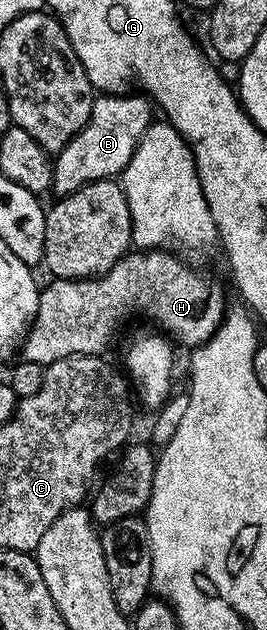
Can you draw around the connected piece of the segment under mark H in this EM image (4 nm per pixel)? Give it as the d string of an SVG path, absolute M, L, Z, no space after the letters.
M159 249L130 251L111 267L111 271L100 277L82 277L81 280L59 277L50 280L50 285L40 290L41 298L37 308L37 320L23 342L24 360L40 365L50 365L68 357L99 357L113 341L121 321L132 313L142 313L154 321L158 330L164 331L178 346L196 347L213 338L213 332L221 326L227 312L225 293L217 281L209 277L196 277L194 270L180 257Z

